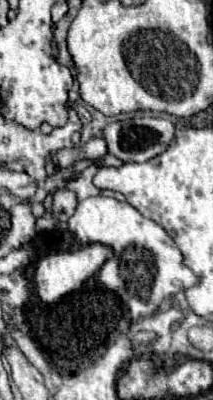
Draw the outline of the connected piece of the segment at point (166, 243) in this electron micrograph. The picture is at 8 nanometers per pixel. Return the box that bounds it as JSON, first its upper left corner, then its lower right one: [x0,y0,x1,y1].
[67,195,197,321]

